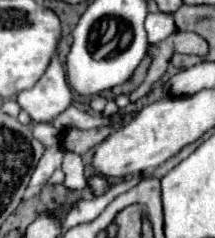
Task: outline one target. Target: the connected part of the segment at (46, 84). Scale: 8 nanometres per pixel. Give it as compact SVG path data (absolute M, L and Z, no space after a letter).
M54 56L44 76L30 88L18 94L18 104L26 110L32 120L52 122L72 104L72 92L66 82L66 72L62 62Z

